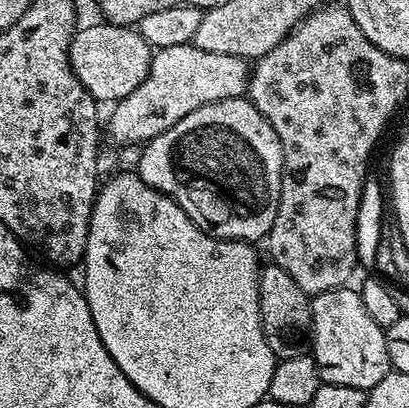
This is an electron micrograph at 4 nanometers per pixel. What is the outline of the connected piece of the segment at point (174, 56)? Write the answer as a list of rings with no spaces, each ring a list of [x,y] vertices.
[[[193,44],[189,46],[177,46],[176,48],[164,48],[163,50],[155,49],[150,60],[150,71],[144,80],[144,84],[140,84],[140,88],[136,88],[136,92],[132,92],[128,96],[124,96],[120,101],[113,103],[110,114],[110,138],[111,143],[118,146],[145,144],[151,138],[160,136],[168,128],[172,128],[172,124],[176,124],[180,120],[184,120],[184,116],[188,116],[188,112],[196,112],[196,108],[200,108],[209,102],[219,102],[225,98],[241,98],[248,90],[248,62],[245,58],[237,58],[236,56],[224,56],[220,52],[204,52],[204,48],[196,48]]]

